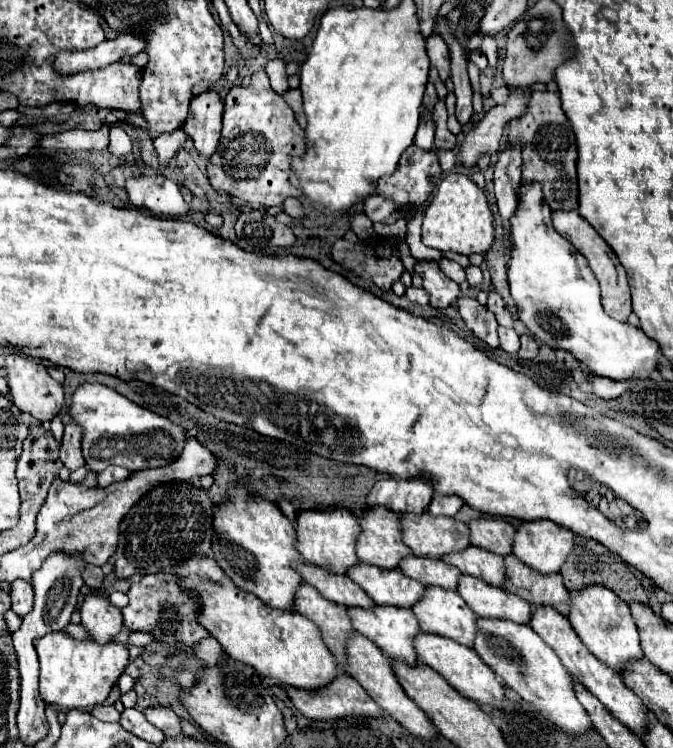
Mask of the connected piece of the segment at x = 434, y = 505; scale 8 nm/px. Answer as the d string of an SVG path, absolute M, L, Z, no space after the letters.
M436 494L432 498L430 506L428 506L428 514L432 514L432 516L454 516L460 510L462 504L464 502L458 496L440 496L440 494Z

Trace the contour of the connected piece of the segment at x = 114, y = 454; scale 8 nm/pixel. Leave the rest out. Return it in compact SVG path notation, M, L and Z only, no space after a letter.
M82 384L74 392L70 414L80 426L84 426L82 450L86 464L94 474L112 464L124 466L132 472L154 468L156 462L166 466L172 464L186 446L186 430L182 426L130 402L104 384Z

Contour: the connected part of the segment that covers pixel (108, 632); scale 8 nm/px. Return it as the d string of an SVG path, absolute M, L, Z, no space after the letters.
M86 596L80 608L82 626L88 632L88 640L98 644L112 642L122 630L122 614L104 596Z

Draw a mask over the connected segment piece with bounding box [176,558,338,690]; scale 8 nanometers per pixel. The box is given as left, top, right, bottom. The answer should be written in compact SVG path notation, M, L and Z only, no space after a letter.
M192 558L192 562L180 566L176 574L184 578L192 590L200 590L200 622L230 658L252 666L264 678L280 680L286 688L320 690L338 676L334 656L312 620L298 612L274 610L254 594L236 588L212 558L204 558L204 562Z

